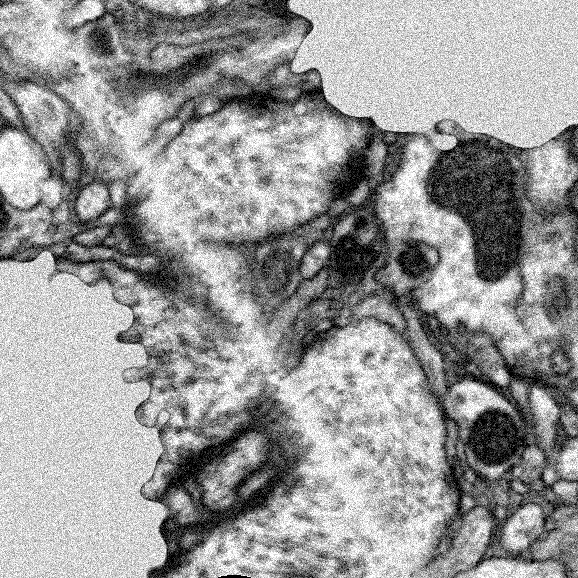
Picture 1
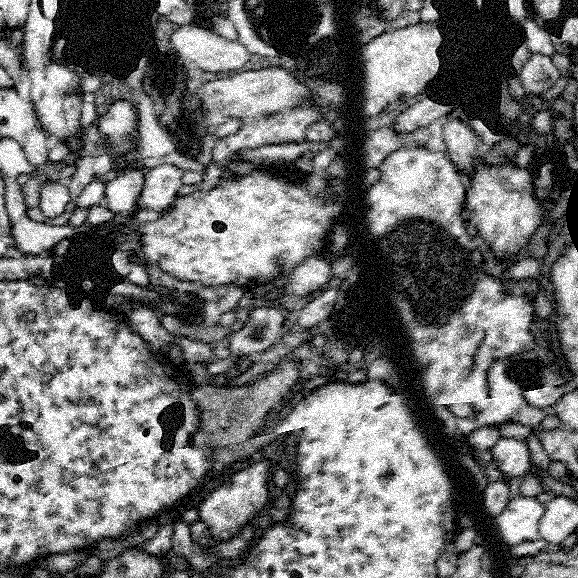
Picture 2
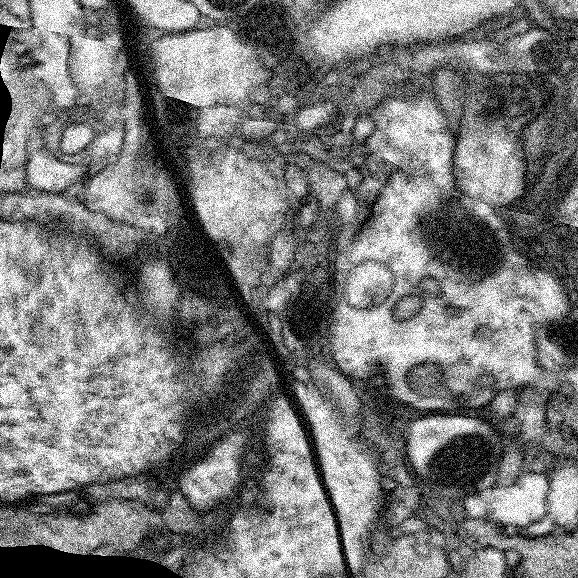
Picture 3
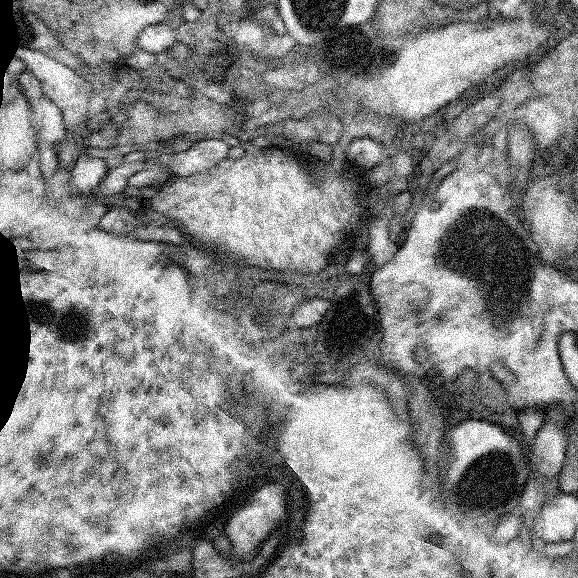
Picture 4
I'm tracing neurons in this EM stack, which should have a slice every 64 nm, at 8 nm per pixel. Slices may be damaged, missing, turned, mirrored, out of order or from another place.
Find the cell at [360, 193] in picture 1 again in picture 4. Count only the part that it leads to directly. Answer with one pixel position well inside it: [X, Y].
[357, 262]

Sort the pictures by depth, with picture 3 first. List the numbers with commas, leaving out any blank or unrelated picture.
3, 2, 4, 1

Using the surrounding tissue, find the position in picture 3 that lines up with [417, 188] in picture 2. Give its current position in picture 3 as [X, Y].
[409, 144]

